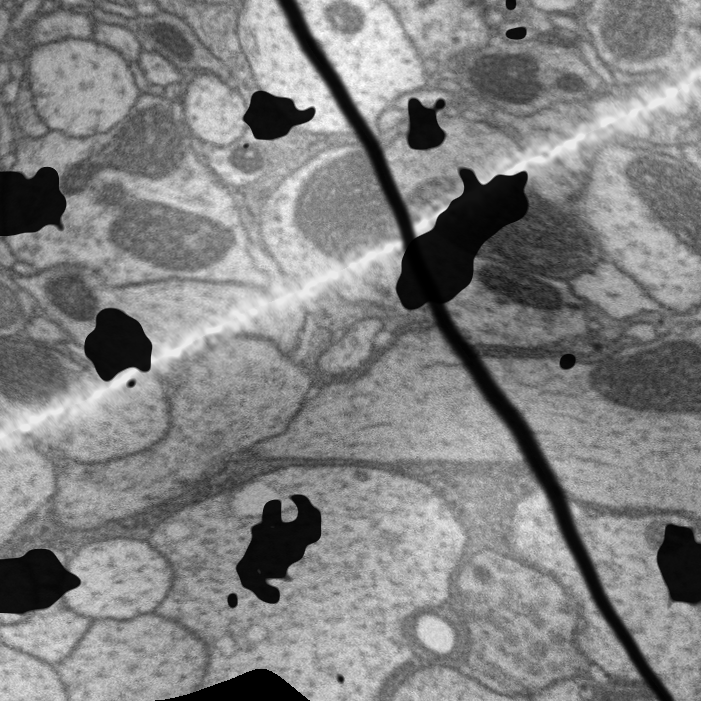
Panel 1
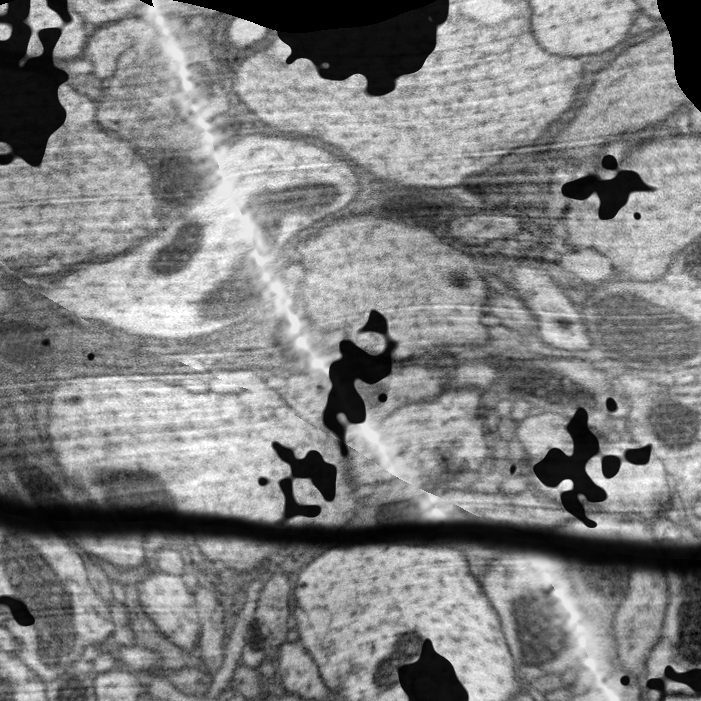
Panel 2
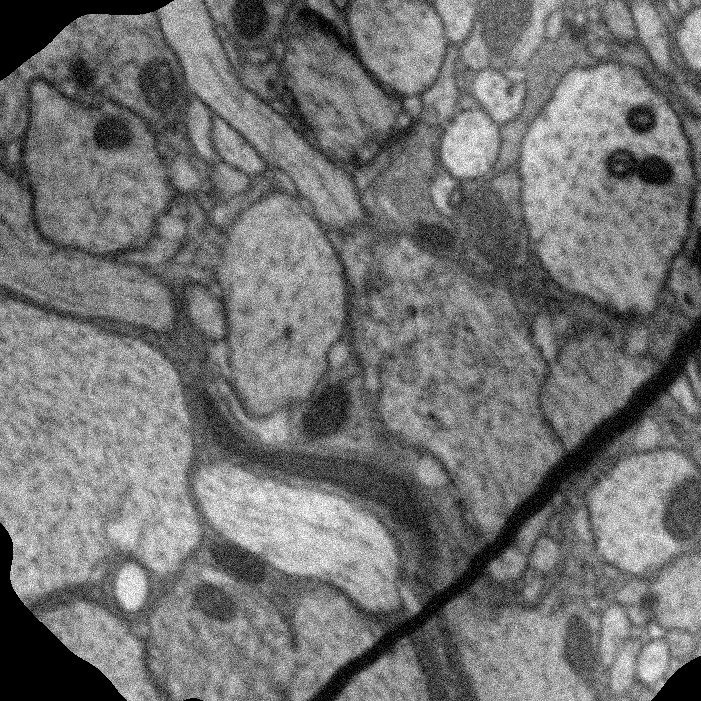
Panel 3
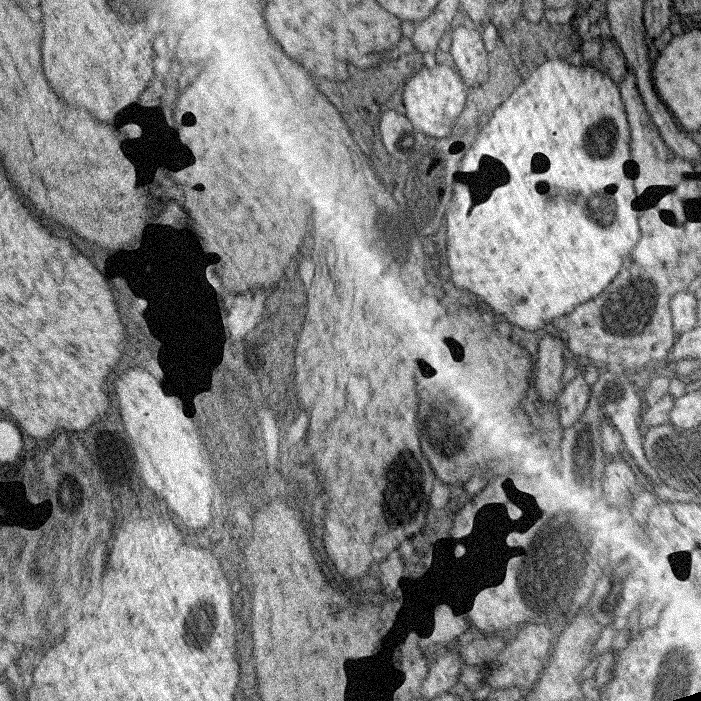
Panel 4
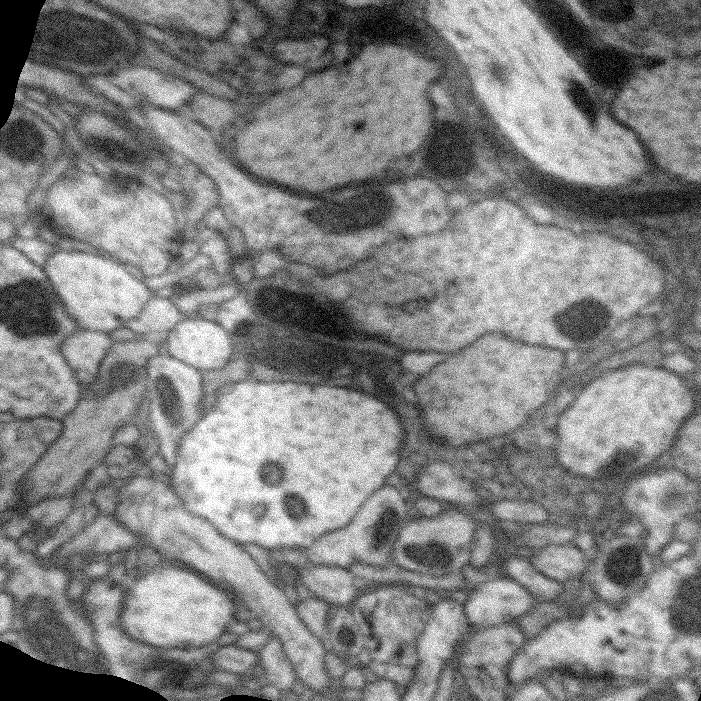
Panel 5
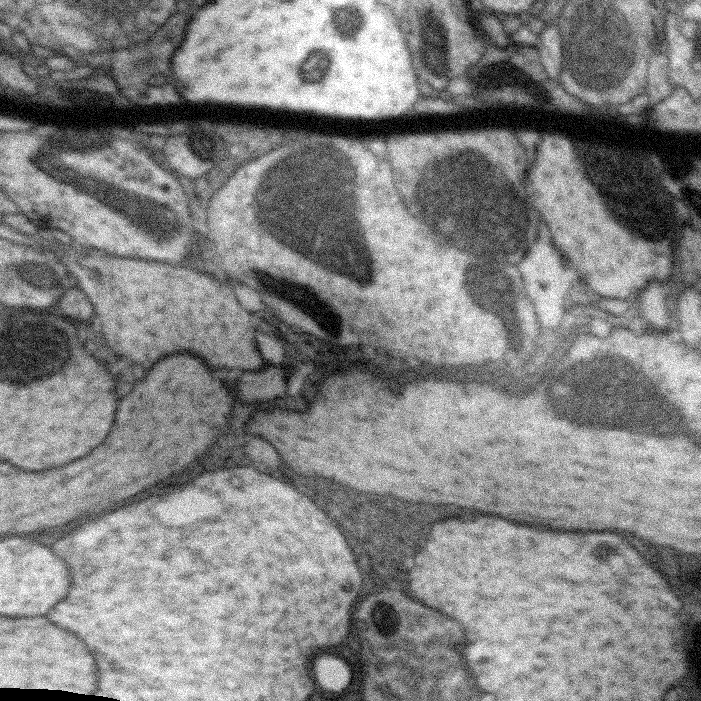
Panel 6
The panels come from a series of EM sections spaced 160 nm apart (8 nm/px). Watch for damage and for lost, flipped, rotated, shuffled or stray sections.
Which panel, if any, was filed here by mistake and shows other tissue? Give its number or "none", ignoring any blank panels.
none

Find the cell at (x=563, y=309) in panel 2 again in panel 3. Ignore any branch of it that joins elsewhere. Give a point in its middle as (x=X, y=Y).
(x=197, y=125)

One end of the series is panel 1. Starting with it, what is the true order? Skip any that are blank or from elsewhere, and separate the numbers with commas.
1, 6, 4, 3, 5, 2

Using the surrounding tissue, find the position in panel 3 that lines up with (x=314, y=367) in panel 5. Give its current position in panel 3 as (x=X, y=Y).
(x=511, y=249)

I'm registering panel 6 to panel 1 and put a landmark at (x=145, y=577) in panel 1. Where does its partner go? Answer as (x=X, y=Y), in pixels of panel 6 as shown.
(x=64, y=579)

